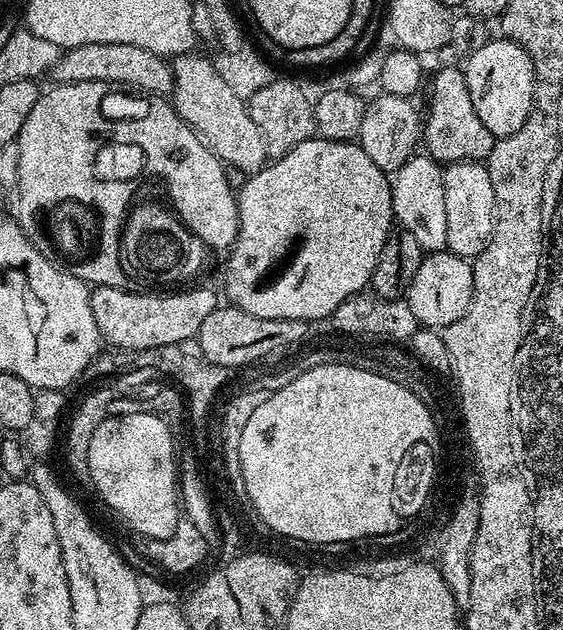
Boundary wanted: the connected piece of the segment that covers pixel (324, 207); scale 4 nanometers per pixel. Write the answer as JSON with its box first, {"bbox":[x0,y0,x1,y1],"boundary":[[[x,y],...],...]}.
{"bbox":[225,137,395,321],"boundary":[[[314,137],[303,141],[299,145],[295,145],[295,149],[291,149],[285,155],[274,158],[272,162],[256,171],[251,176],[244,180],[245,184],[239,187],[239,194],[237,195],[237,239],[234,240],[231,250],[228,252],[229,264],[225,267],[225,291],[229,294],[228,302],[232,306],[243,309],[247,313],[251,313],[255,317],[263,317],[264,319],[303,319],[306,321],[314,321],[313,319],[321,319],[321,321],[328,320],[335,309],[339,309],[339,305],[343,305],[345,299],[349,299],[353,295],[364,292],[370,286],[370,279],[375,271],[376,263],[380,260],[380,254],[383,253],[385,242],[391,236],[391,232],[395,227],[395,220],[392,211],[392,189],[390,187],[391,179],[386,172],[379,169],[379,165],[375,165],[375,161],[371,161],[371,157],[367,157],[367,153],[361,148],[360,142],[350,141],[344,143],[343,141],[331,141],[330,139],[323,139]]]}

